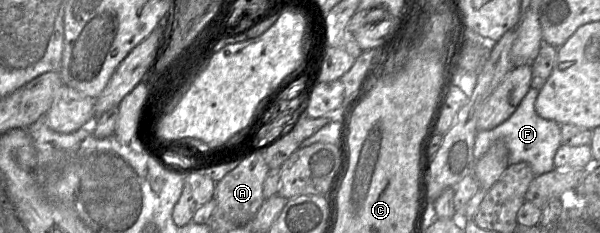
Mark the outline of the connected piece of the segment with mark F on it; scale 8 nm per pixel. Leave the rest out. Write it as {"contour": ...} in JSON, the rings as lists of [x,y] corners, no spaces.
{"contour":[[[531,87],[515,112],[502,124],[490,130],[478,131],[474,144],[474,156],[478,160],[497,140],[506,142],[509,163],[527,162],[530,164],[535,176],[555,169],[554,158],[557,149],[562,145],[560,124],[540,117],[535,109],[539,90]]]}

